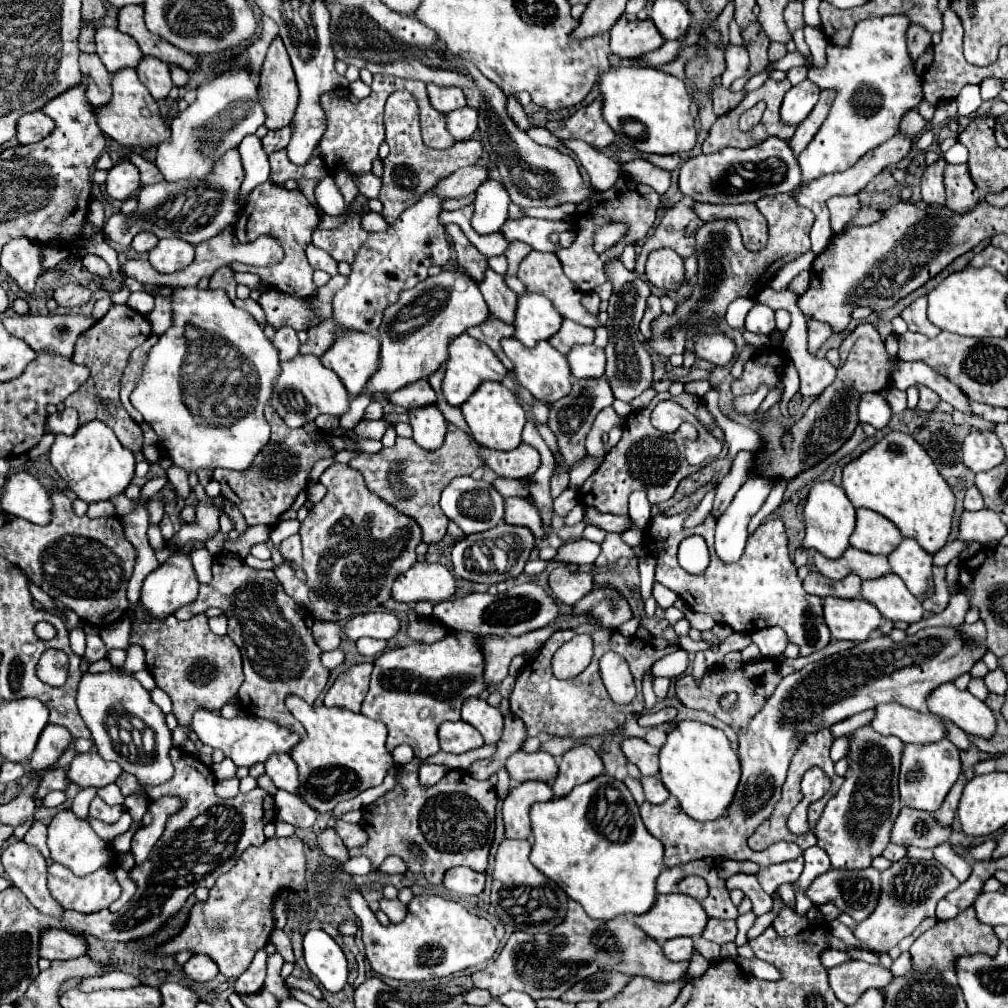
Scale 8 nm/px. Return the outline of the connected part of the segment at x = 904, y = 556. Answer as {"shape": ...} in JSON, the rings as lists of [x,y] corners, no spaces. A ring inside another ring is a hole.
{"shape":[[[905,537],[901,545],[889,555],[889,565],[915,597],[923,599],[923,595],[933,593],[933,557],[927,555],[927,551],[923,551],[915,539]]]}

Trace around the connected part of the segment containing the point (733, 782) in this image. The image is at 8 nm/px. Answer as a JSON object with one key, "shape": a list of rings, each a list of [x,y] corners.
{"shape":[[[681,721],[677,723],[675,731],[669,731],[667,743],[661,749],[659,755],[661,763],[661,781],[669,789],[671,795],[675,795],[681,803],[681,809],[695,821],[715,821],[723,815],[727,815],[727,807],[731,805],[731,799],[737,791],[739,777],[741,777],[741,763],[737,753],[731,749],[729,739],[721,729],[715,729],[711,725],[699,723],[699,721]]]}

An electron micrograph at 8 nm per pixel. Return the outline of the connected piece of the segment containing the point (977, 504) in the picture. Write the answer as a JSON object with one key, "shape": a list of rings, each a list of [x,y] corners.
{"shape":[[[975,485],[969,487],[967,489],[967,495],[965,495],[965,509],[967,511],[979,511],[983,507],[985,507],[985,503],[983,503],[983,497],[981,497],[979,489]]]}

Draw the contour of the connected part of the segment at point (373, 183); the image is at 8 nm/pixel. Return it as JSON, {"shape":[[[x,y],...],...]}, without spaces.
{"shape":[[[359,173],[359,175],[353,175],[353,181],[359,187],[361,195],[377,199],[379,189],[381,189],[381,179],[377,175],[373,175],[373,173]]]}

